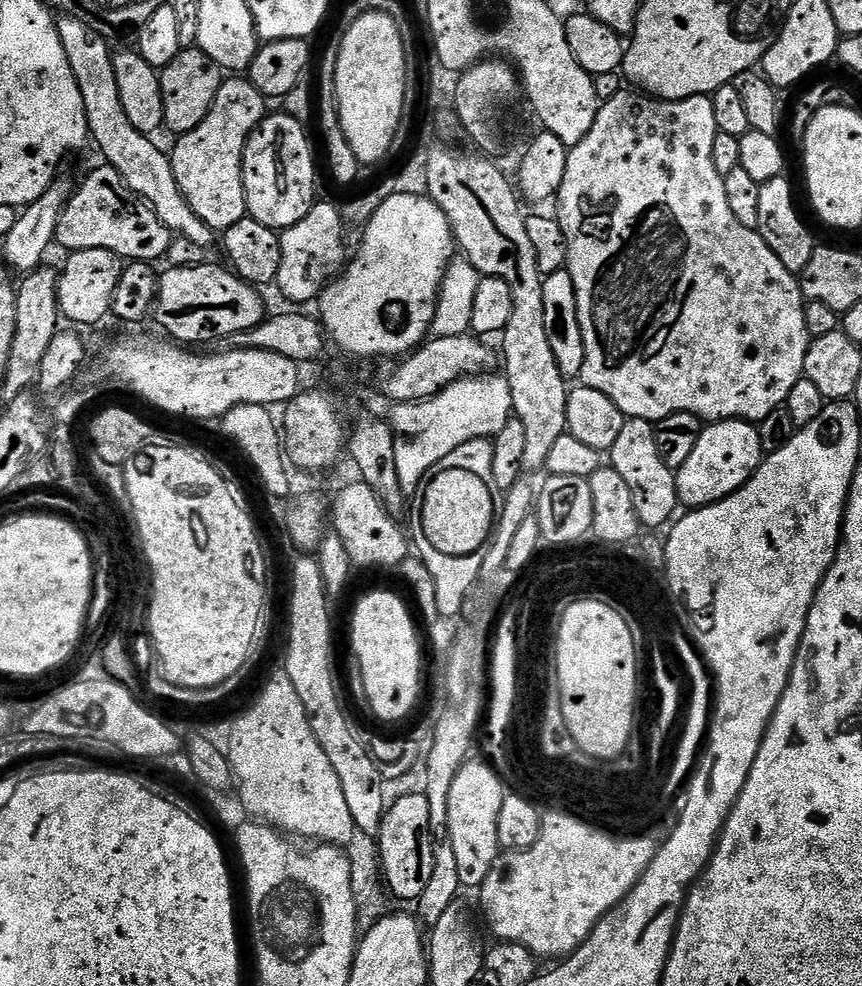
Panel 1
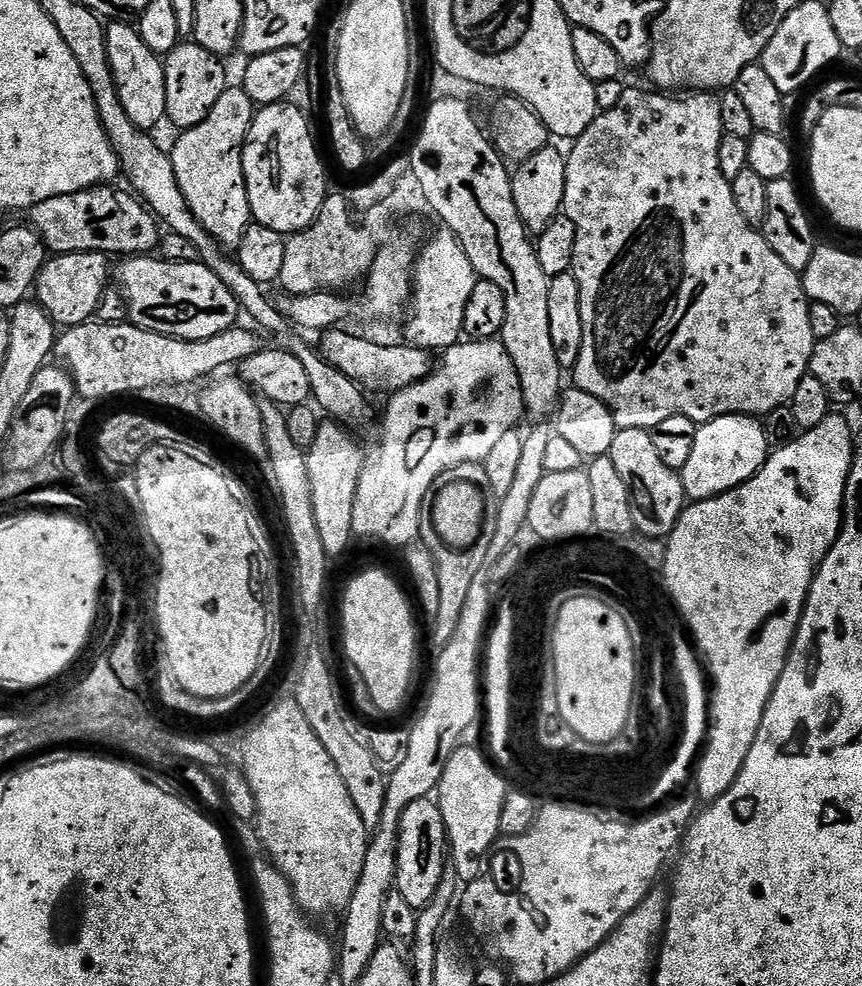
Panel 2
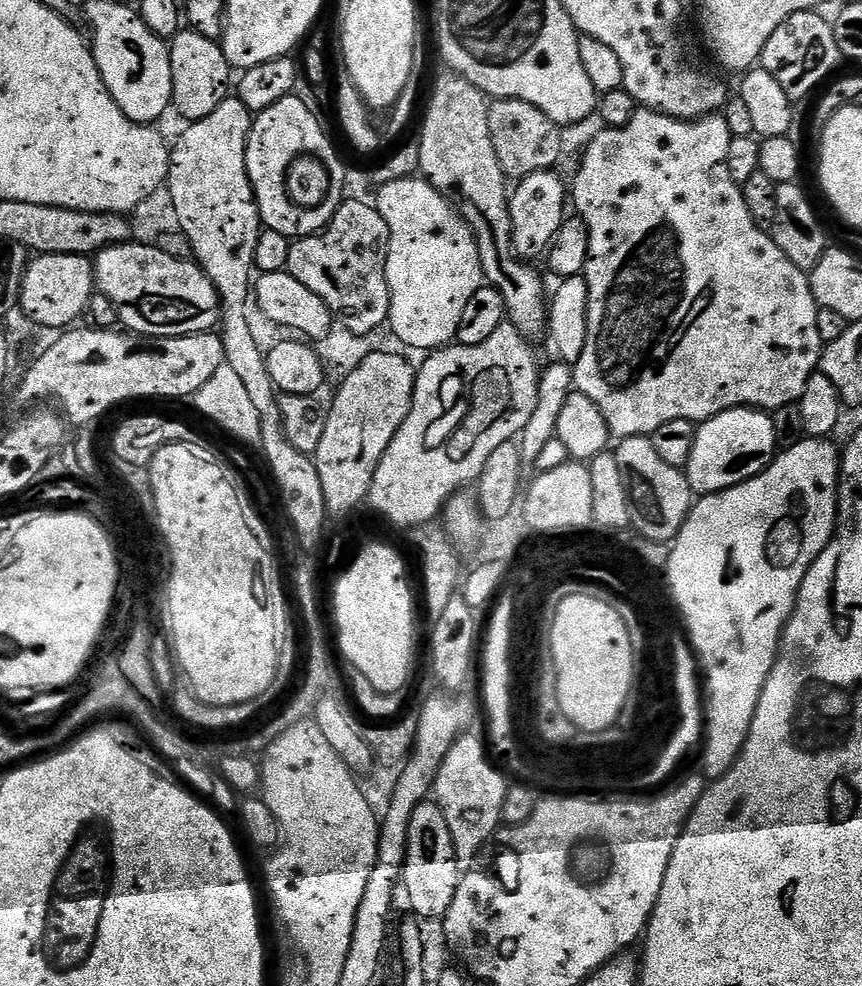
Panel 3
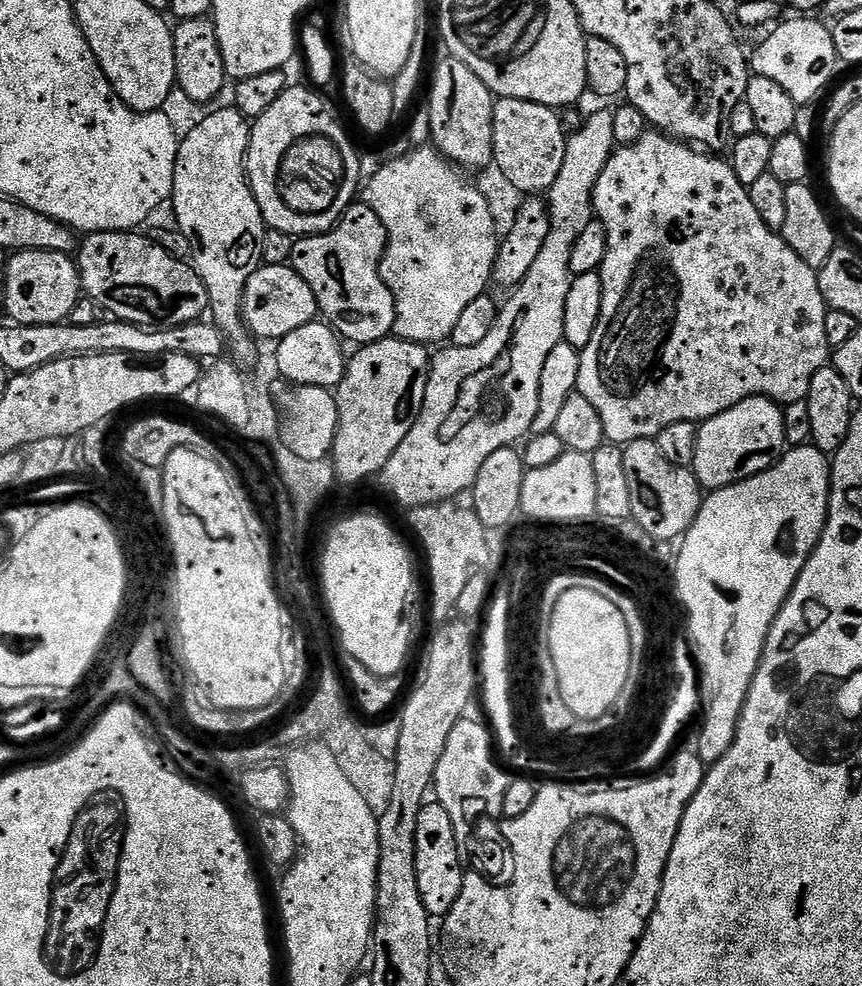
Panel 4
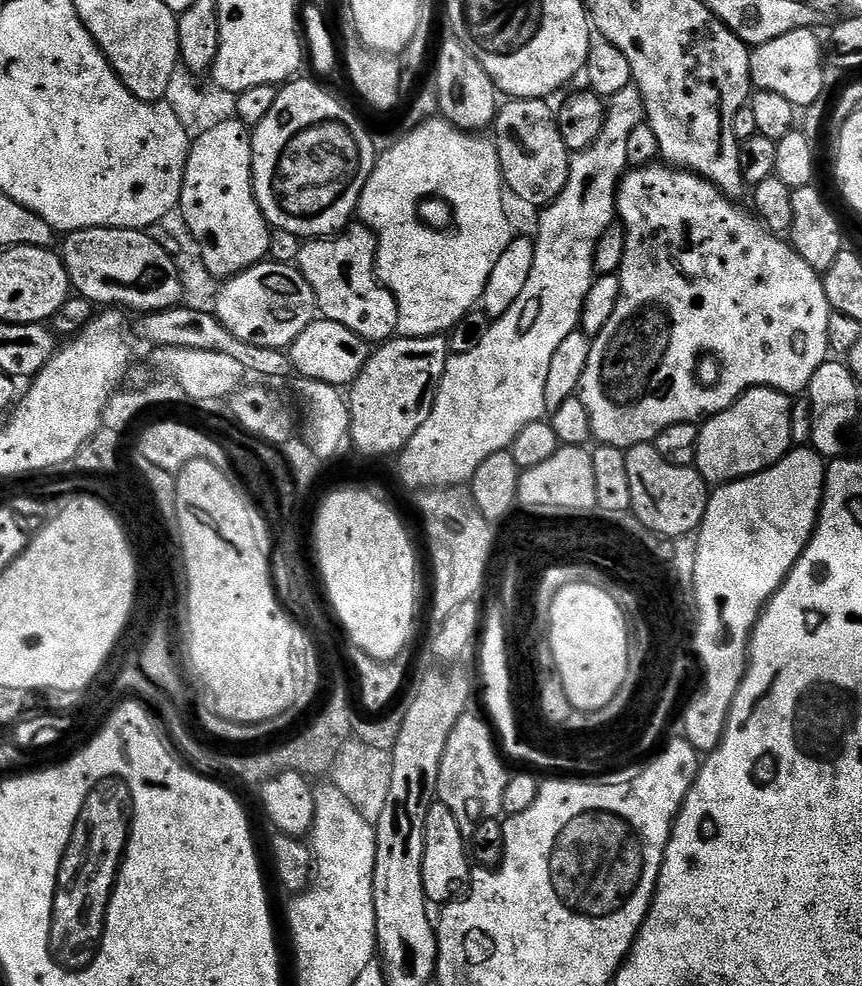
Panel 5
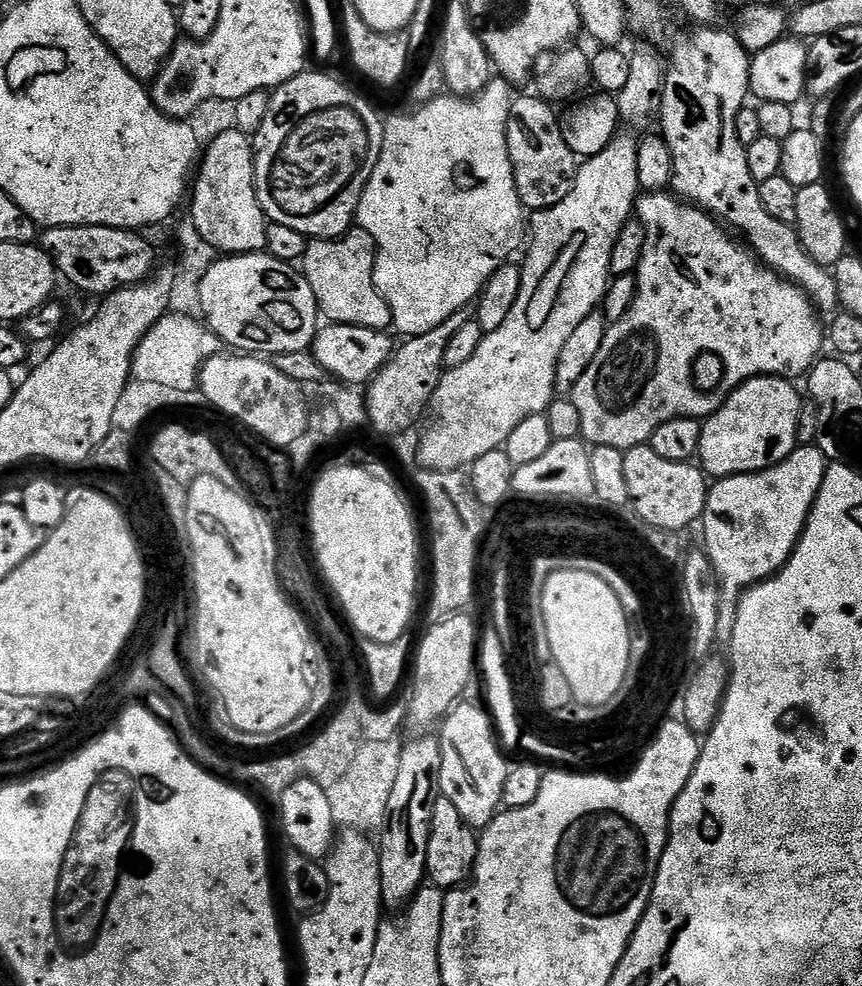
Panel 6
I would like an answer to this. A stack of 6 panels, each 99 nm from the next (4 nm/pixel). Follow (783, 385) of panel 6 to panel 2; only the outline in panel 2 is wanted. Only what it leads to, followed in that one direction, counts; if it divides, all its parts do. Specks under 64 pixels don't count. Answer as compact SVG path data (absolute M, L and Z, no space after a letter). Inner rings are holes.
M723 416L710 421L709 424L701 424L696 430L694 450L690 454L690 459L679 472L685 497L689 501L695 502L709 500L720 496L723 492L729 492L731 488L736 488L739 484L744 484L749 480L766 463L769 455L770 449L766 442L764 425L759 419L751 416Z

